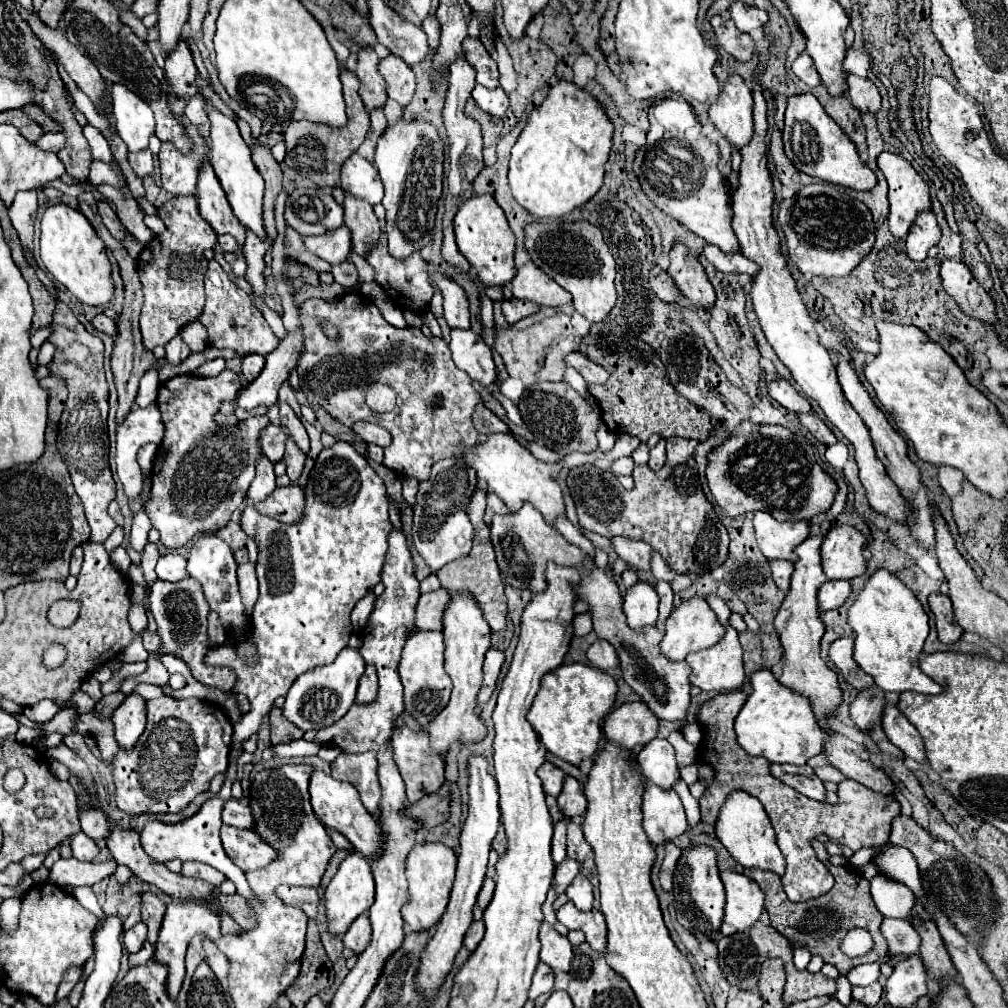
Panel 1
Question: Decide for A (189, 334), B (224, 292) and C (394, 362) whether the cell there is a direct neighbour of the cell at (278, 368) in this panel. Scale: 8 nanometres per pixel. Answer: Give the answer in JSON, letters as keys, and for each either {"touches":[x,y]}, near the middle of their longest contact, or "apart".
{"A":"apart","B":{"touches":[272,350]},"C":{"touches":[303,347]}}

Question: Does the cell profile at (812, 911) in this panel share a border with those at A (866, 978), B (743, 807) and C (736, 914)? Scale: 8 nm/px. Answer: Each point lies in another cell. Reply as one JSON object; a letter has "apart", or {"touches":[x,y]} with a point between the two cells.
{"A":{"touches":[861,964]},"B":{"touches":[765,870]},"C":{"touches":[758,887]}}

